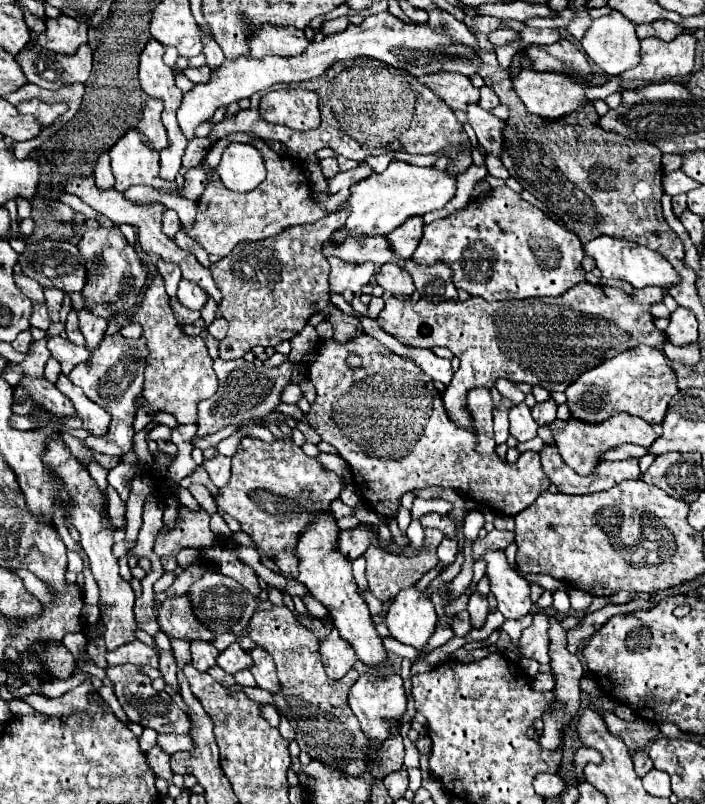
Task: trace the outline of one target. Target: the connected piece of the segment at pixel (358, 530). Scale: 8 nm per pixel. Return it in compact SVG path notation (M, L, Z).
M360 525L360 527L354 527L354 529L342 531L338 535L338 543L336 545L338 545L338 551L346 559L354 561L356 557L360 557L368 549L368 545L380 547L380 541L378 541L378 535L372 529Z

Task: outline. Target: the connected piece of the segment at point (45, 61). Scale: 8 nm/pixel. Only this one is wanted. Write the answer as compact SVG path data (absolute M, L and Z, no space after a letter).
M80 45L78 53L64 57L54 51L30 47L16 55L28 83L34 83L42 89L60 89L72 83L84 83L92 69L92 49L90 45Z

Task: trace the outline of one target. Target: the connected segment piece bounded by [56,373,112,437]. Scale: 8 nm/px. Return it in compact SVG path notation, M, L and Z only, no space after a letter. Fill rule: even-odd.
M60 373L56 387L74 403L76 413L82 419L82 429L86 429L90 435L96 435L96 437L102 437L102 435L108 433L112 417L108 417L108 413L100 405L92 403L82 393L82 389L76 387L64 373Z

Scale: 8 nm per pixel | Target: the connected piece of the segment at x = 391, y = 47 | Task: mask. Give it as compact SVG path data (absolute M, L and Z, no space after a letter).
M384 11L378 15L366 17L360 27L348 25L346 31L328 35L320 43L312 41L308 49L298 57L264 57L264 59L240 57L236 61L226 61L216 73L212 73L210 83L196 85L192 91L184 95L182 105L178 109L180 129L188 139L192 139L198 123L212 119L214 111L222 105L230 105L234 101L252 97L256 91L264 91L278 83L304 83L304 81L316 79L324 71L328 71L336 61L348 61L358 57L378 59L394 69L404 69L414 77L422 77L426 73L440 73L440 71L454 71L454 73L472 77L480 65L478 55L472 49L452 41L446 35L446 29L442 29L440 33L440 31L434 31L430 25L410 25L396 19L388 11Z

